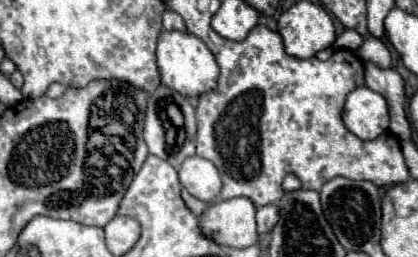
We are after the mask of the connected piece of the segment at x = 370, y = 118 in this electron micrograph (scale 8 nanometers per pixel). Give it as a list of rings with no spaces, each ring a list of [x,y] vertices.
[[[358,87],[348,95],[342,117],[344,125],[364,141],[380,137],[390,125],[386,99],[368,87]]]

